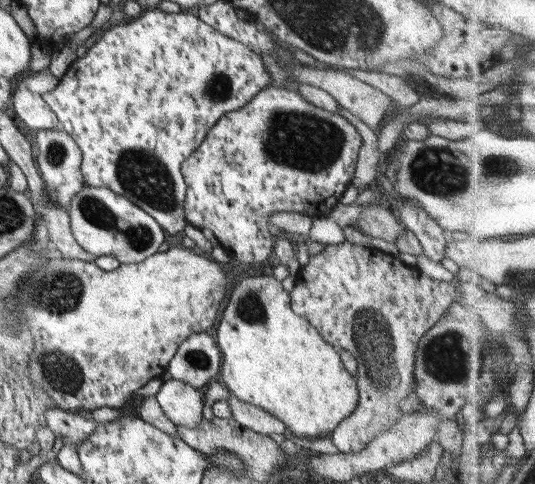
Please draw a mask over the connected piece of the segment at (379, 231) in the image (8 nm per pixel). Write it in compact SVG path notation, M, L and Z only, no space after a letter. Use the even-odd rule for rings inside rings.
M365 204L355 226L365 235L375 236L387 242L396 242L400 234L404 233L404 225L397 220L388 207Z

